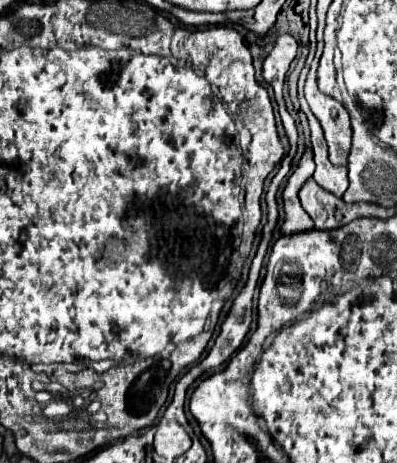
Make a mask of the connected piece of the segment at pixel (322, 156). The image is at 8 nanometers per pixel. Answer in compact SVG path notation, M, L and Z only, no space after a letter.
M299 78L299 100L301 100L301 106L303 106L303 112L307 114L307 120L309 120L309 128L311 128L311 148L313 148L313 154L315 154L315 182L325 188L327 192L335 194L337 198L341 198L349 186L349 180L347 180L347 168L337 168L329 162L327 158L327 142L323 138L323 130L321 130L321 124L319 120L311 114L305 98L303 98L303 78Z

